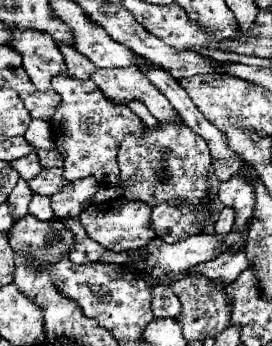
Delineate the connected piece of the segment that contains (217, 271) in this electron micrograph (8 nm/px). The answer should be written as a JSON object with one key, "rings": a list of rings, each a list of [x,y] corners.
{"rings":[[[240,248],[240,252],[232,252],[226,250],[222,252],[218,258],[210,260],[210,262],[202,262],[196,268],[192,268],[192,274],[206,274],[212,280],[222,280],[224,284],[230,284],[238,278],[238,274],[242,270],[246,270],[248,264],[248,256],[244,252],[244,248]]]}

